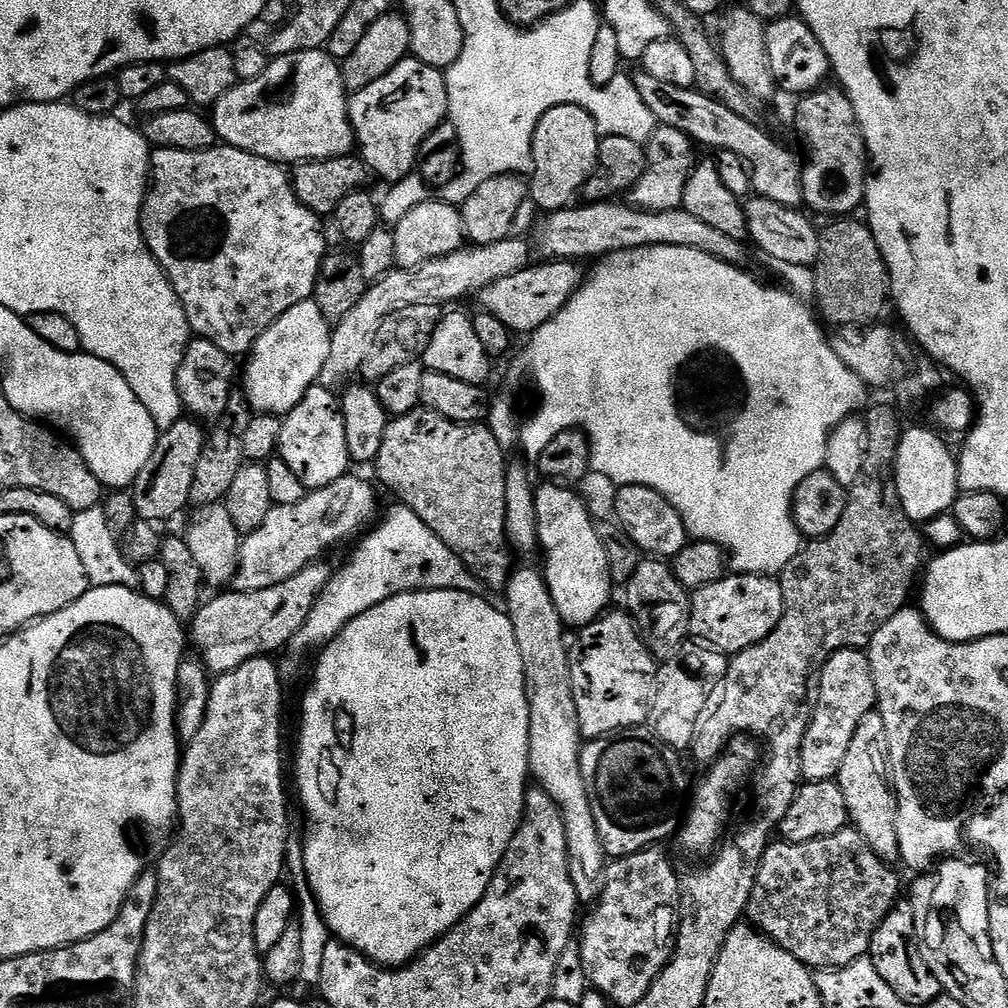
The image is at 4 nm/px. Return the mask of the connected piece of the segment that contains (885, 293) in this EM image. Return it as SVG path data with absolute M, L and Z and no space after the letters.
M840 218L828 229L820 232L820 253L814 265L816 272L816 300L820 303L819 315L832 324L843 326L872 326L884 312L884 303L890 300L890 281L888 278L888 265L880 252L878 242L874 238L867 223L856 221L856 218Z

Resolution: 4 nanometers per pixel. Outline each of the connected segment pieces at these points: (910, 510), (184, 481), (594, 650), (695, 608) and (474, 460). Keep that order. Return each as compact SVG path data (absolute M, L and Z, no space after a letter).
M912 428L901 431L900 445L894 465L894 487L900 500L900 509L914 522L927 522L943 516L956 503L960 492L956 477L957 457L939 431L928 428Z
M182 418L159 433L150 462L146 462L142 474L138 474L136 483L130 489L139 519L161 522L189 507L190 486L194 486L194 472L198 470L198 460L202 458L205 443L205 425L195 418Z
M609 610L575 633L568 661L578 706L578 726L585 741L636 730L650 720L652 691L656 688L658 661L636 628L627 611Z
M728 574L713 584L693 591L690 596L689 633L701 645L717 652L735 654L762 642L782 622L784 599L779 579L772 576Z
M421 406L415 412L389 419L382 450L374 461L377 478L390 491L396 492L400 499L397 501L403 507L414 510L414 514L418 514L418 518L422 518L422 522L426 522L426 526L430 526L430 530L434 530L434 534L454 550L456 557L479 578L485 589L503 589L514 571L513 553L504 535L508 473L504 456L505 449L500 447L491 427L480 422L457 423L447 415Z

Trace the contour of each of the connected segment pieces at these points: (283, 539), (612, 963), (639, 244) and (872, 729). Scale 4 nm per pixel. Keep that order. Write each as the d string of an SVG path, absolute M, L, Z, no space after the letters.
M355 474L338 478L338 482L325 488L309 491L305 500L294 506L273 506L260 529L243 537L240 567L236 570L234 581L235 591L257 592L278 586L286 582L286 578L294 578L298 570L327 557L324 555L331 548L347 540L355 541L365 530L371 529L377 519L375 516L376 492L362 477Z
M660 846L643 848L640 852L613 859L605 867L604 888L600 892L599 900L595 901L591 909L593 912L585 920L583 917L578 928L582 970L589 985L600 992L612 1006L635 1006L642 1002L646 990L650 990L650 986L672 956L680 911L680 876L672 865L671 858L662 849Z
M588 202L585 208L569 206L557 212L547 213L544 222L536 232L536 248L541 257L555 258L557 260L599 261L601 258L625 252L631 248L653 248L654 246L678 246L710 254L727 264L743 265L748 252L745 245L739 240L729 238L714 230L706 222L694 218L683 206L674 210L661 212L645 212L644 209L629 206L620 202Z
M873 710L866 714L859 723L858 730L854 734L854 742L850 742L850 750L846 750L846 759L840 767L838 783L842 790L842 798L846 798L846 810L849 821L856 831L860 832L867 840L867 844L884 860L895 861L899 857L897 842L897 798L892 786L891 768L888 764L889 743L886 739L886 726L882 722L879 711Z

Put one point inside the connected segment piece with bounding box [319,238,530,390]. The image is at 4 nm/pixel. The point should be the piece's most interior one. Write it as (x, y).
(467, 272)

